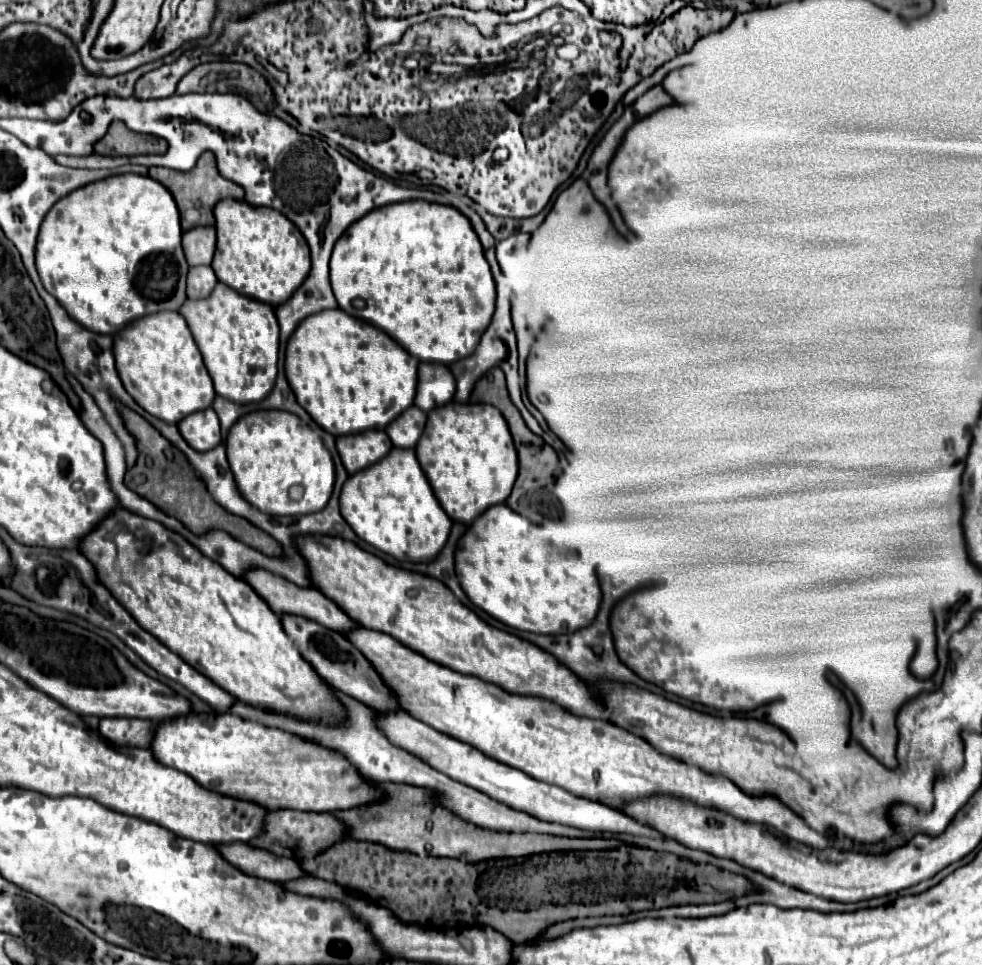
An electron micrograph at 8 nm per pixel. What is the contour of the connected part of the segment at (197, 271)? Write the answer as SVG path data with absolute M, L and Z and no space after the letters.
M196 266L188 272L188 298L202 300L216 288L218 278L210 266Z

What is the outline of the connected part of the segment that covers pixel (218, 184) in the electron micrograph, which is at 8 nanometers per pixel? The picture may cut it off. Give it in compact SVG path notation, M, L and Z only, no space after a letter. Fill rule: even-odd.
M204 152L200 156L198 164L190 172L178 172L178 170L170 170L170 168L150 168L148 176L158 180L172 192L176 204L180 206L182 230L190 230L196 226L214 226L212 210L214 210L216 202L220 202L224 196L234 198L234 200L244 200L244 190L238 184L220 176L220 172L216 168L216 158L212 152Z

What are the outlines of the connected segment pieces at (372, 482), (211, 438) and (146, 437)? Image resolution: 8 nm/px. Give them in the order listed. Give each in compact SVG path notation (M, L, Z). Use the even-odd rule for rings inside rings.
M392 448L384 460L350 476L340 494L340 512L364 542L404 562L434 560L452 528L412 448Z
M212 408L186 416L184 420L180 420L178 428L184 440L188 440L188 444L192 444L192 448L196 448L198 452L208 452L222 442L218 416Z
M122 408L122 416L124 422L128 426L128 430L134 434L140 454L138 454L138 462L134 468L130 468L126 472L126 486L136 492L142 498L148 498L156 508L160 508L164 514L180 520L190 532L194 534L208 534L212 530L224 530L228 532L232 538L244 542L246 546L260 550L266 556L272 558L282 558L282 546L268 536L266 532L262 532L260 528L252 526L248 520L234 516L230 512L226 512L220 504L216 504L212 500L212 496L206 490L204 480L200 478L200 474L190 466L188 458L182 454L182 450L178 450L176 446L172 446L158 430L154 430L144 418L140 418L136 412ZM154 448L162 448L160 452L154 452Z

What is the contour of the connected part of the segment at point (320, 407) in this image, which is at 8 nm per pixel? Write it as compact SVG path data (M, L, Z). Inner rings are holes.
M334 308L300 322L286 348L286 378L298 404L332 436L384 430L414 404L418 360L376 326Z

